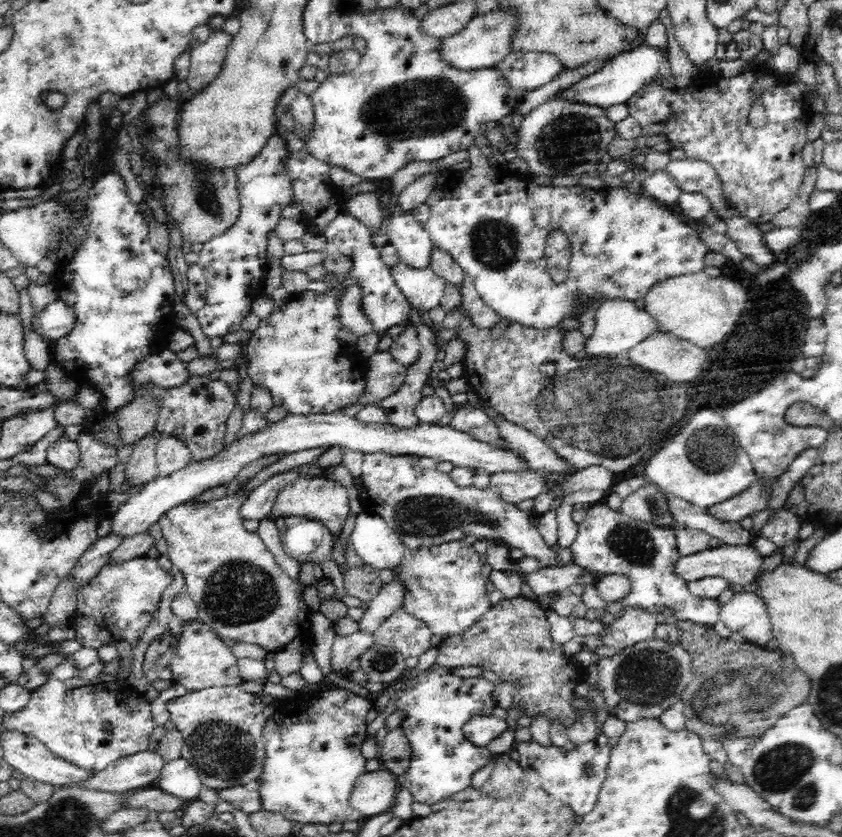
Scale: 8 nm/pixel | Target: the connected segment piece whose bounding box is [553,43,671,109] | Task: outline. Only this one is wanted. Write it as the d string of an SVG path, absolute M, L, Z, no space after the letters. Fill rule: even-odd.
M644 43L625 53L617 54L614 58L606 61L598 72L577 81L576 84L569 85L568 88L558 89L553 94L553 98L563 100L563 102L608 109L614 104L625 103L644 86L646 81L670 76L670 62L666 57L666 51Z

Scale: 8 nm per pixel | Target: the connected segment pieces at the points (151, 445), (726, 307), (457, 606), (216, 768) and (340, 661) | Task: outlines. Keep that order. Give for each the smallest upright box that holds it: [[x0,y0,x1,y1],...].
[[125,429,160,487],[645,270,749,348],[395,540,492,635],[166,688,268,791],[330,632,374,675]]

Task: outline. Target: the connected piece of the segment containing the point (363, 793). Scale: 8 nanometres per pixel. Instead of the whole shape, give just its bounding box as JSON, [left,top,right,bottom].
[349,768,399,818]

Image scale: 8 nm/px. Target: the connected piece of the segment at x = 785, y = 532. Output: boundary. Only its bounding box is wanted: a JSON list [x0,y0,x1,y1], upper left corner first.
[760,507,803,549]

